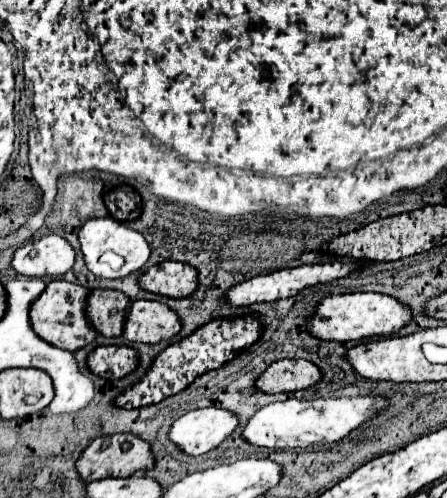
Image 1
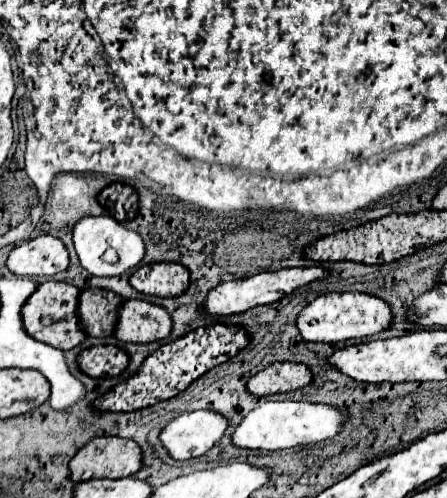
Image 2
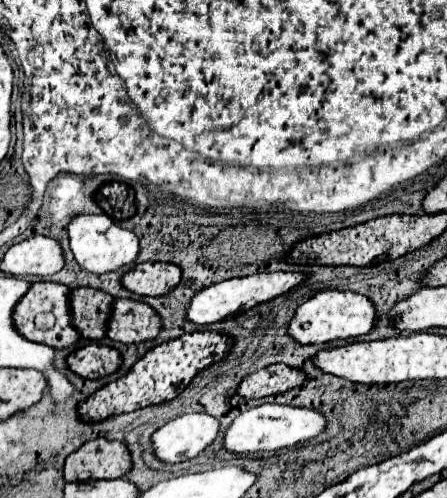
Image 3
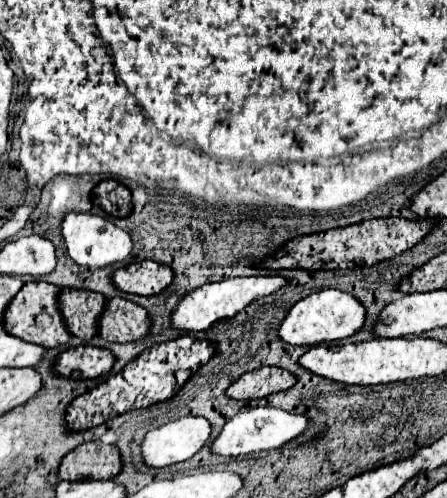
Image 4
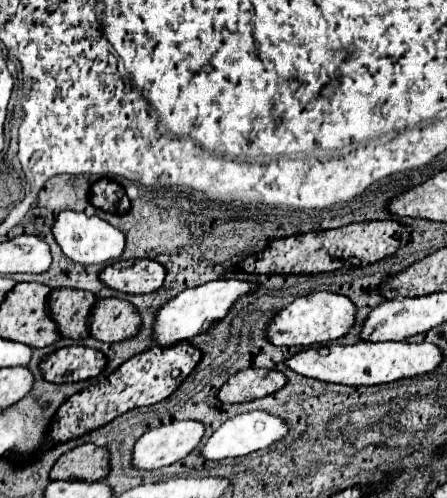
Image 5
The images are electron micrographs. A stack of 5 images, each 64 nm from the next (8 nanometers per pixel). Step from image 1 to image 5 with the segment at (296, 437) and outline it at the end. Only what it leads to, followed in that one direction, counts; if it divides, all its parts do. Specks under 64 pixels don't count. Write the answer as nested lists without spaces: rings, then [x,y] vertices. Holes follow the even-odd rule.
[[[248,412],[248,414],[238,414],[230,420],[226,420],[210,438],[208,442],[202,446],[200,450],[200,456],[206,458],[206,460],[212,460],[216,462],[214,458],[238,458],[238,456],[246,456],[250,452],[256,452],[256,450],[262,450],[262,448],[268,448],[272,442],[280,440],[284,434],[288,432],[288,424],[278,418],[278,416],[272,416],[268,412]]]

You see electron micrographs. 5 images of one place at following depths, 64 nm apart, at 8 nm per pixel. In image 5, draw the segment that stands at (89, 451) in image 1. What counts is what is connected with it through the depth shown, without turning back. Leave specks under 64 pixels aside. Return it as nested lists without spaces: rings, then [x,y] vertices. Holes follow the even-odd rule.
[[[84,444],[62,454],[50,470],[52,480],[84,480],[96,482],[108,474],[110,454],[106,448]]]

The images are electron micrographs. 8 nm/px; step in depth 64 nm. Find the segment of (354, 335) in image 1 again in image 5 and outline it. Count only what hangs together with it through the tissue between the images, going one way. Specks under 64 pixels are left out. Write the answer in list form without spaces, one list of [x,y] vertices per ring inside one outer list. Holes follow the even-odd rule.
[[[312,292],[296,298],[292,304],[278,310],[274,318],[268,322],[266,338],[274,346],[326,344],[330,340],[344,336],[350,330],[350,326],[354,324],[354,312],[356,308],[352,308],[352,300],[348,300],[346,296],[334,292]]]

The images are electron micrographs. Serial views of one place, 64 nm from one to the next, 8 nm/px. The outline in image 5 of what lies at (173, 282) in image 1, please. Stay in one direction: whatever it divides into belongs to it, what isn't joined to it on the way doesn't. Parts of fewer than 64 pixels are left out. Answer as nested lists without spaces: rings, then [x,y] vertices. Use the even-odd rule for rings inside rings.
[[[120,260],[106,266],[98,276],[108,288],[126,294],[148,294],[164,282],[164,268],[154,260]]]

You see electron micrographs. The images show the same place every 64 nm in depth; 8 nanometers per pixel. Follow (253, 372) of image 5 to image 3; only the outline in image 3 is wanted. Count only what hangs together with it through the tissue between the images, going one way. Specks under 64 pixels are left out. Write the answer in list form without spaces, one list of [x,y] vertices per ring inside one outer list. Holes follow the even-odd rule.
[[[274,364],[254,374],[248,374],[236,388],[242,398],[264,398],[292,390],[304,382],[304,372],[288,368],[284,364]]]

